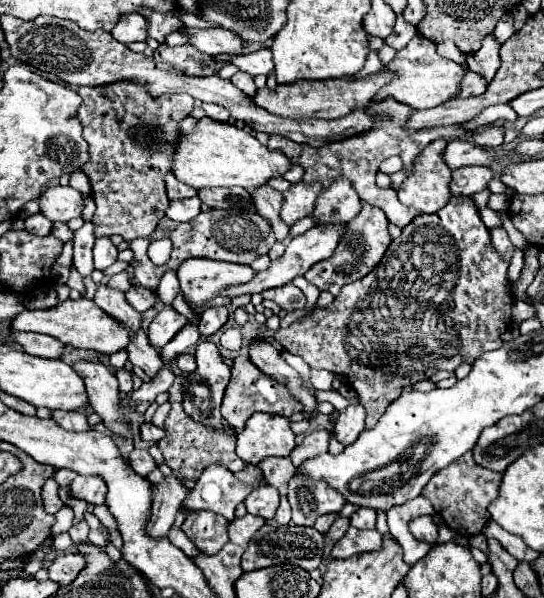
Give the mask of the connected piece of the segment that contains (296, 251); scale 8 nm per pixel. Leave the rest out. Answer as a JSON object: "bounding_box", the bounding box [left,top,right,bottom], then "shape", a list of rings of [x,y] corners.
{"bounding_box":[221,224,347,298],"shape":[[[317,224],[313,226],[311,230],[307,230],[305,234],[301,236],[295,236],[291,238],[291,242],[287,244],[287,250],[283,252],[281,258],[273,260],[271,266],[263,272],[257,272],[257,276],[241,286],[235,286],[235,288],[227,288],[221,292],[221,296],[227,296],[227,298],[233,298],[233,296],[239,296],[239,294],[255,294],[255,292],[263,292],[267,288],[275,288],[275,286],[283,286],[283,284],[289,284],[293,282],[293,278],[297,276],[303,276],[315,262],[319,260],[327,260],[335,248],[339,246],[339,242],[345,238],[345,232],[347,232],[347,224]]]}

